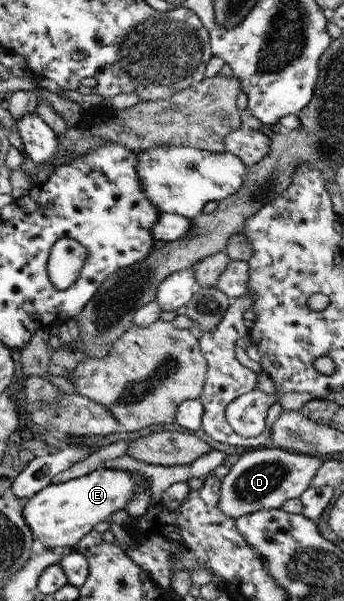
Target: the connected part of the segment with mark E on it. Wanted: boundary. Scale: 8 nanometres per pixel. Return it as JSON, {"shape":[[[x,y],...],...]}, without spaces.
{"shape":[[[98,469],[77,479],[50,484],[24,500],[22,517],[33,540],[41,541],[45,549],[77,549],[77,542],[87,535],[97,522],[107,521],[115,510],[123,509],[137,486],[148,487],[141,475],[120,469]]]}

